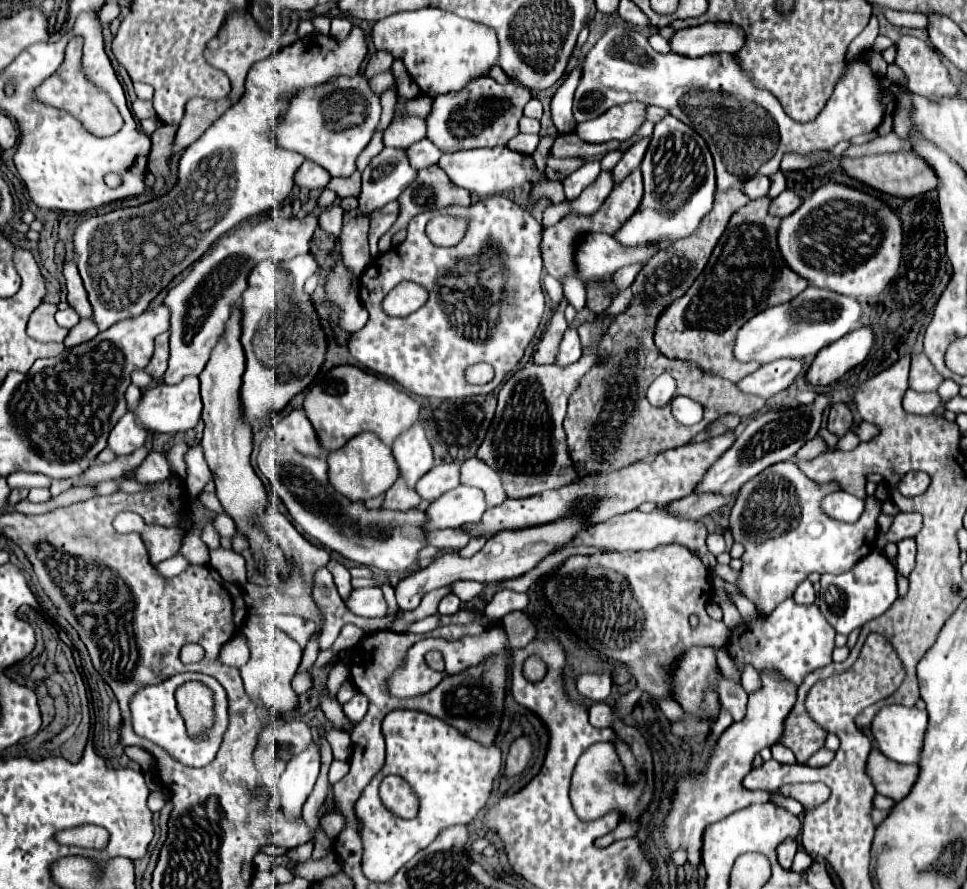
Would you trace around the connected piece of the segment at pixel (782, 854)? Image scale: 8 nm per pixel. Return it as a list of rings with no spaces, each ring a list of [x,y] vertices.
[[[785,840],[779,848],[777,848],[777,858],[779,858],[779,864],[783,868],[791,868],[793,864],[793,858],[795,858],[795,852],[797,852],[797,842],[795,840]]]

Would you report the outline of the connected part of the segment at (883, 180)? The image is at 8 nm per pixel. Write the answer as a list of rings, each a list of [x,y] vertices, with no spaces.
[[[915,152],[877,154],[877,156],[863,156],[863,158],[843,158],[841,166],[849,176],[873,186],[875,190],[887,192],[891,196],[913,198],[913,196],[929,192],[929,190],[933,190],[937,186],[935,170],[929,164],[925,164],[925,160],[921,156],[917,156]]]

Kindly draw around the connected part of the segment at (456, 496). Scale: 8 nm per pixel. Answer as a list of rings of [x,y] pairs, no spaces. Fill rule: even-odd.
[[[457,486],[437,498],[429,508],[427,530],[459,528],[465,522],[481,522],[481,516],[487,510],[485,492],[473,486]]]

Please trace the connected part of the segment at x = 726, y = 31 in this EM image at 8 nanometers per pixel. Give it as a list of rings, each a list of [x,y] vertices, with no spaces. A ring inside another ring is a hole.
[[[707,22],[695,28],[679,30],[671,38],[671,50],[689,58],[699,58],[705,54],[735,54],[745,46],[745,32],[731,22]]]

